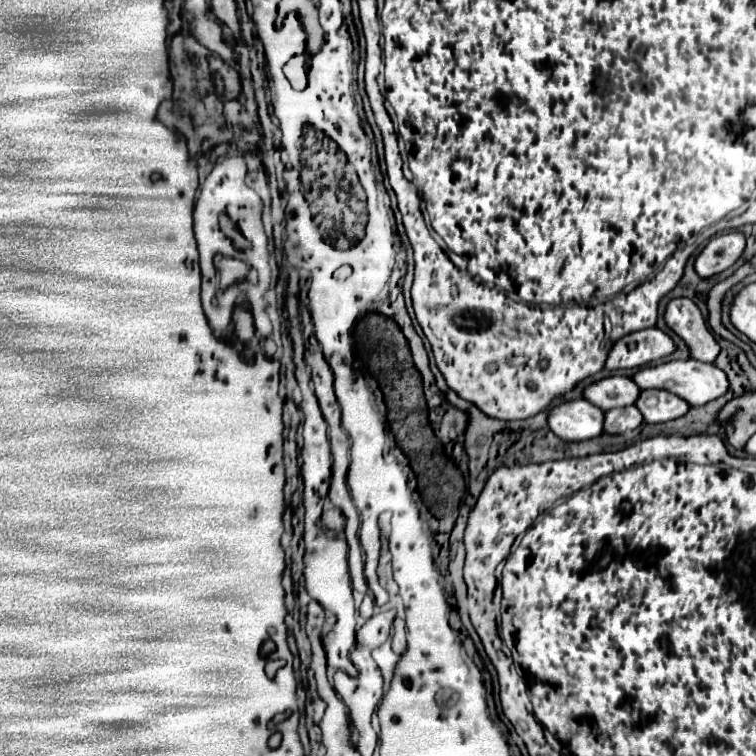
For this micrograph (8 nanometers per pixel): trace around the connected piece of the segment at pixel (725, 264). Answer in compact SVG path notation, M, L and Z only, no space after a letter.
M729 231L713 237L695 259L695 271L699 277L713 277L729 269L743 253L745 237L739 231Z

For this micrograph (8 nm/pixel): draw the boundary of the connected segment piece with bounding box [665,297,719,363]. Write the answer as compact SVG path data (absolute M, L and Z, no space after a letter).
M671 299L665 309L665 323L673 333L677 333L685 341L693 359L705 363L715 361L719 353L719 343L705 325L699 307L691 299Z

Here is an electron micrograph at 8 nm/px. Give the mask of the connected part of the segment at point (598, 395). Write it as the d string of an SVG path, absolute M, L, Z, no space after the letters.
M613 375L587 385L583 397L593 405L597 405L599 409L609 411L613 407L633 405L637 401L637 391L639 387L629 377Z

